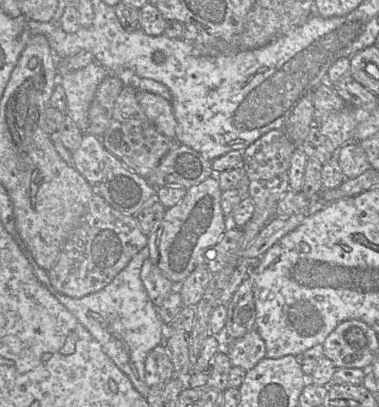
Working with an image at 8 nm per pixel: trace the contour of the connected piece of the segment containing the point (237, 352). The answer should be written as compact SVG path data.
M256 329L251 330L233 343L224 343L222 350L228 354L232 366L245 371L252 369L266 357L266 345Z

